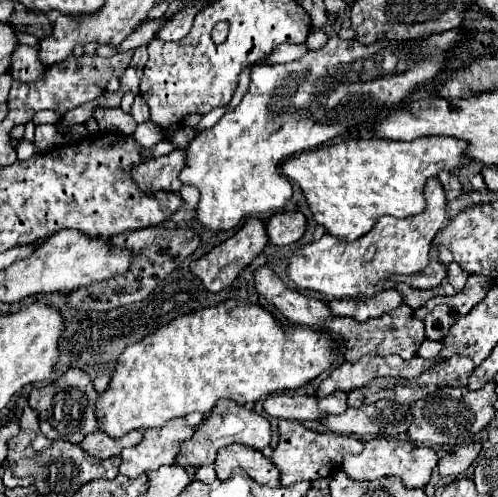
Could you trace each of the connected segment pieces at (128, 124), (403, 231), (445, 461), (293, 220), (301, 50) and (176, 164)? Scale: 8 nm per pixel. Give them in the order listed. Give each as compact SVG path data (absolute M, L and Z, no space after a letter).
M96 107L92 115L98 123L98 127L104 133L122 133L122 135L132 135L136 129L136 121L132 119L130 113L124 113L120 107Z
M436 177L428 179L424 195L428 207L418 215L410 215L406 219L396 219L390 215L382 217L370 233L356 241L342 241L326 233L320 241L300 247L290 257L288 277L296 287L318 291L330 299L358 299L366 297L372 287L386 281L394 273L412 275L426 269L432 239L448 221L448 201L442 183Z
M472 443L472 445L462 445L462 447L456 447L456 449L450 449L450 451L438 461L440 475L442 475L442 477L462 475L462 473L472 465L472 461L478 457L480 449L482 449L480 443Z
M276 213L270 217L266 229L272 245L290 245L304 235L306 217L302 213Z
M280 45L276 51L272 51L268 55L268 61L270 63L286 63L286 61L300 59L306 53L308 53L306 45Z
M172 151L164 157L138 163L138 167L134 167L134 183L138 183L146 195L154 195L158 191L178 193L182 187L178 173L184 167L184 155L184 151Z

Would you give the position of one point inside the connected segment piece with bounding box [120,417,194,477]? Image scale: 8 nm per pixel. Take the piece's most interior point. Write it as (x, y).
(158, 447)

